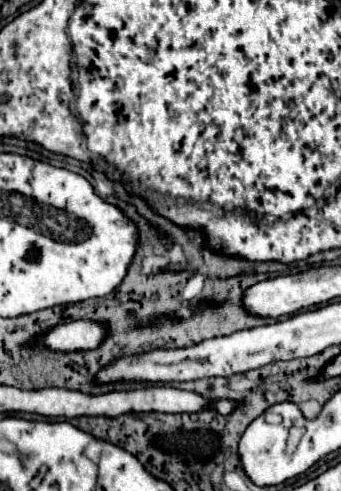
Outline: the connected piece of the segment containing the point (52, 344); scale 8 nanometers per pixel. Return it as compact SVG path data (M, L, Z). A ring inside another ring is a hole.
M75 320L51 328L41 340L43 346L55 352L75 352L75 350L93 350L105 338L105 324L91 320Z

